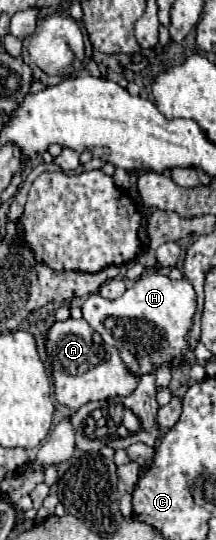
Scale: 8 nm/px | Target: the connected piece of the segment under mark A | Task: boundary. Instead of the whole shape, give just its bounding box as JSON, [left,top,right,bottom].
[47,319,139,409]

